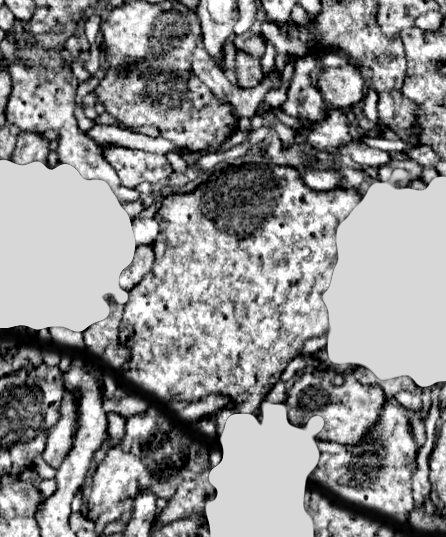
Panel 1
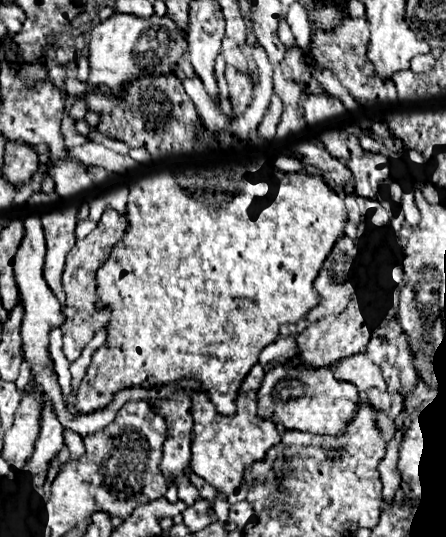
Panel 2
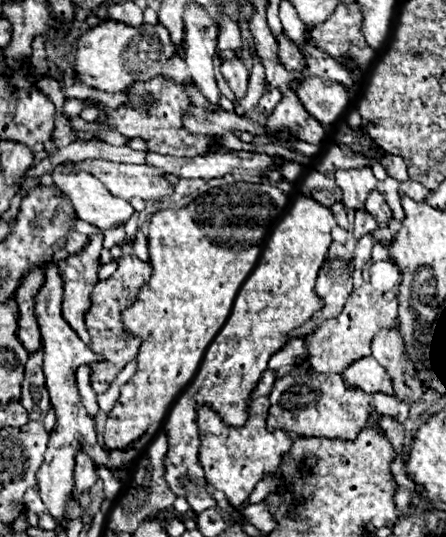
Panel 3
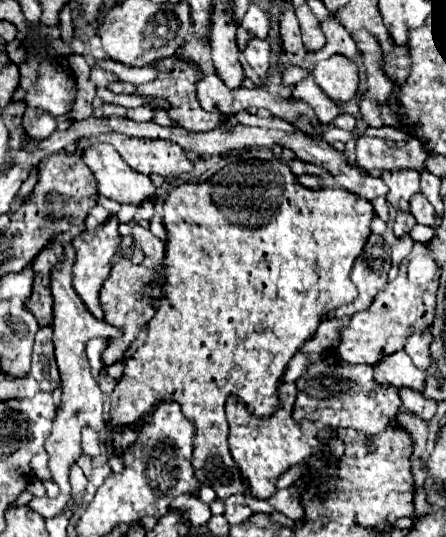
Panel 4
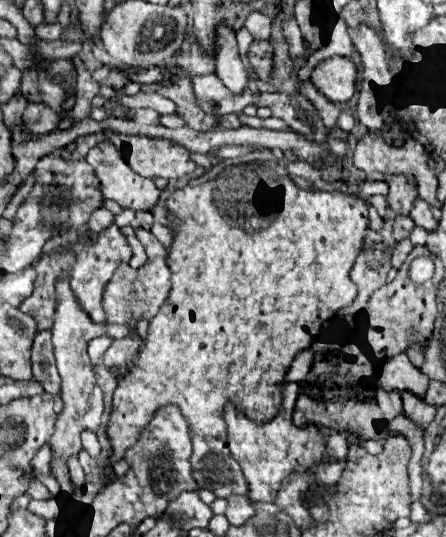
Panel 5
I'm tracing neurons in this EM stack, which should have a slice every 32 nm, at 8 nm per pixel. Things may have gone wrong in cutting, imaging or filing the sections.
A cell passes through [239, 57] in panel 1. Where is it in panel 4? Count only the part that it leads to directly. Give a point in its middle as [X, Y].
[258, 52]

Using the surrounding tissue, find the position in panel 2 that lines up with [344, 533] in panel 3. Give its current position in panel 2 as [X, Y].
[327, 532]

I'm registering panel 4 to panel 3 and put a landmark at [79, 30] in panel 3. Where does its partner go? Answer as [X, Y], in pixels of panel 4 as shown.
[106, 4]

